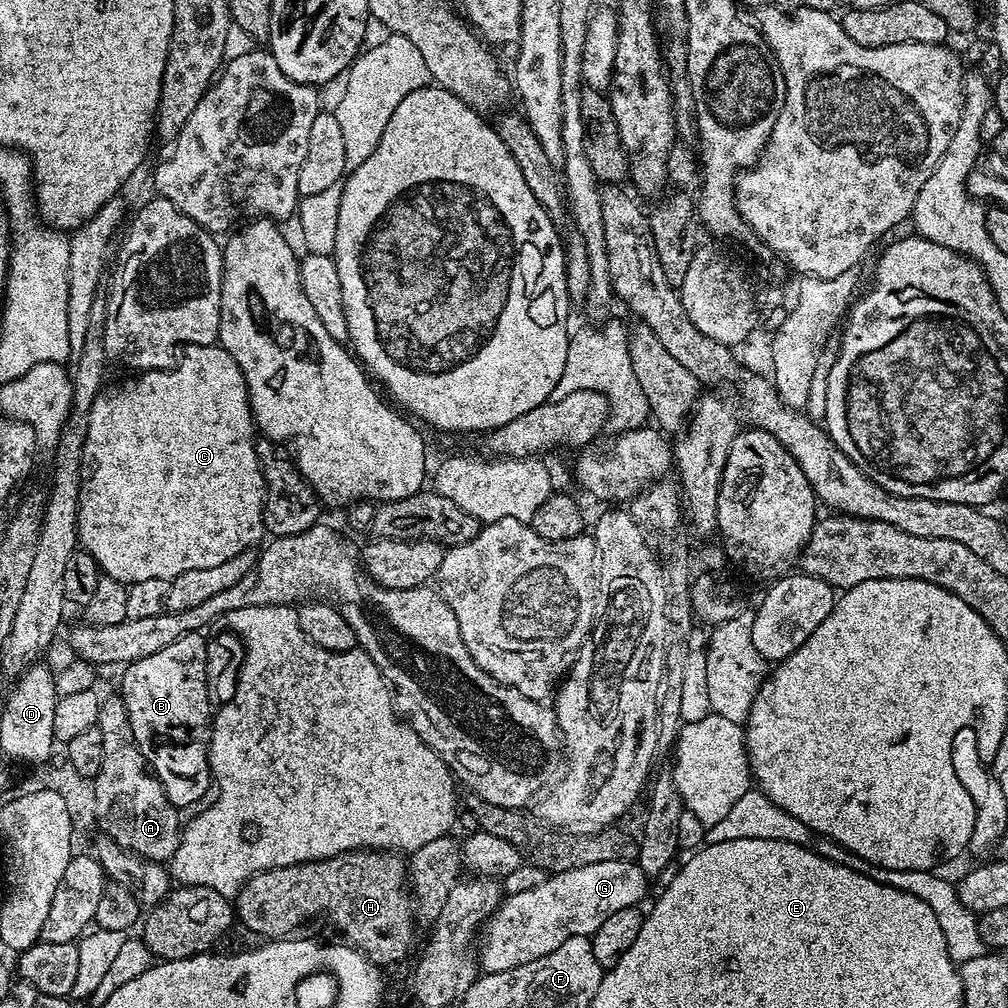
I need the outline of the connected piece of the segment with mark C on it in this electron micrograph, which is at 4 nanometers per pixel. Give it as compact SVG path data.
M200 346L189 352L192 353L173 367L140 372L133 375L136 376L133 380L124 380L121 384L109 383L101 388L94 398L94 406L90 406L84 457L80 463L80 501L77 504L79 547L93 556L103 575L126 585L146 582L150 578L171 582L174 578L178 578L178 574L186 574L186 570L206 570L206 566L222 566L222 562L230 562L230 558L259 545L260 535L265 535L266 532L264 470L260 466L260 456L256 453L254 439L252 440L254 421L252 407L248 401L248 387L242 370L238 362L230 358L225 348Z

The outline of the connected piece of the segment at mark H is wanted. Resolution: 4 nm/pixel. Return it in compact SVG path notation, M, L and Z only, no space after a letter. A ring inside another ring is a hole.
M356 848L353 852L343 852L337 856L331 856L325 860L311 860L305 864L295 864L294 866L282 866L281 868L271 868L265 872L259 872L251 876L245 884L242 885L240 891L234 897L234 912L240 920L252 932L264 936L260 938L288 938L293 935L295 928L303 926L307 920L329 920L330 923L336 924L336 928L341 932L343 939L347 941L351 947L357 952L364 953L371 964L387 966L395 960L400 960L412 948L412 939L416 936L417 925L414 923L414 904L410 899L410 873L403 855L395 852L381 852L370 848Z

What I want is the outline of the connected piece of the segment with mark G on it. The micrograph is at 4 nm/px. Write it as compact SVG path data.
M635 859L611 860L610 862L594 862L586 866L571 868L565 872L554 872L534 889L525 890L521 893L505 895L500 901L500 907L489 917L482 928L482 938L484 941L478 949L479 971L501 972L502 970L514 970L518 966L526 966L526 962L534 962L534 958L542 958L550 954L550 950L558 950L566 938L578 938L579 936L591 937L610 918L610 914L615 914L617 910L635 908L641 902L644 892L649 891L650 879L639 868Z

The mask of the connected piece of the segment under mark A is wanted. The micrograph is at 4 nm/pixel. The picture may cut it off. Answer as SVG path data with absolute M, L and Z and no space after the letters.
M119 694L105 695L100 701L96 729L102 734L102 770L91 781L92 804L103 835L114 838L118 846L147 860L171 861L180 845L181 809L166 798L166 790L144 763L140 745L130 730L130 714Z

